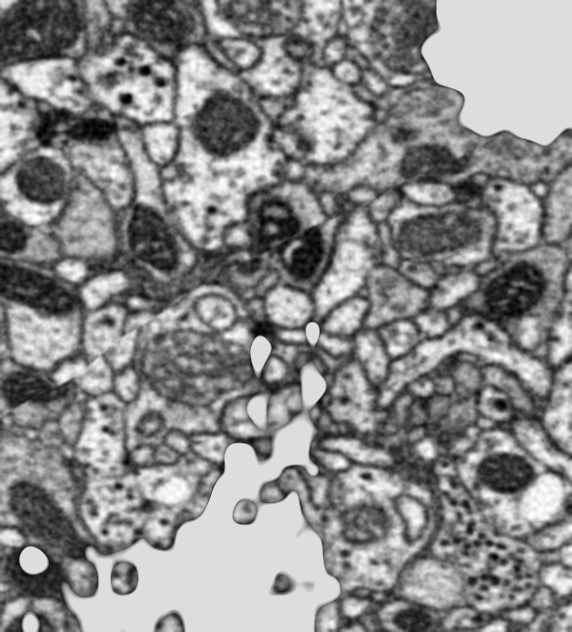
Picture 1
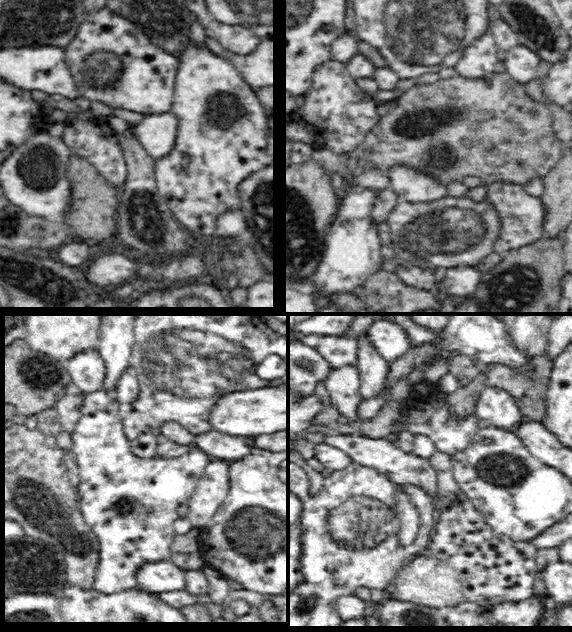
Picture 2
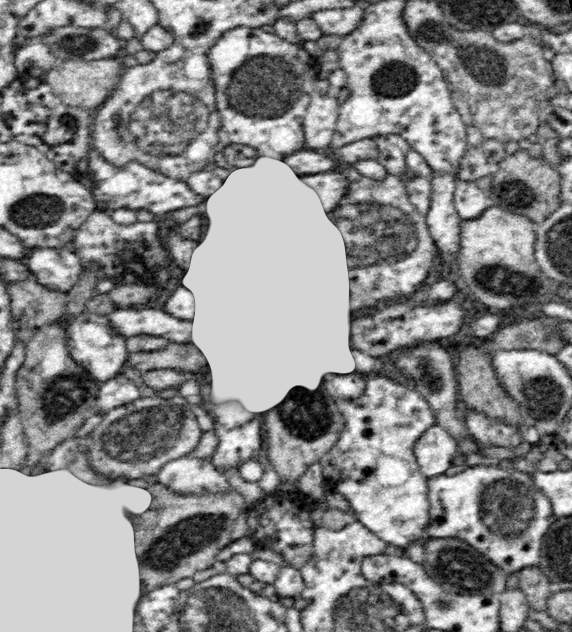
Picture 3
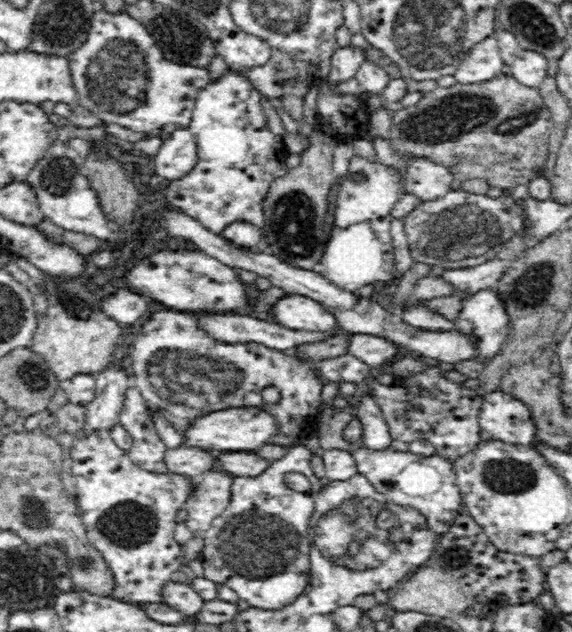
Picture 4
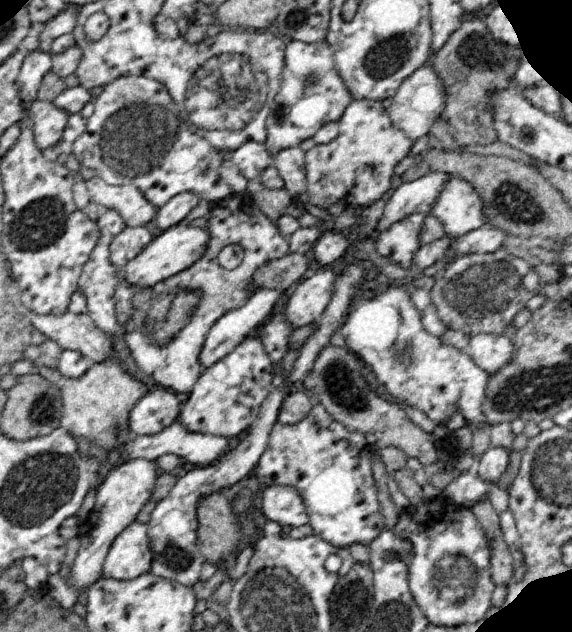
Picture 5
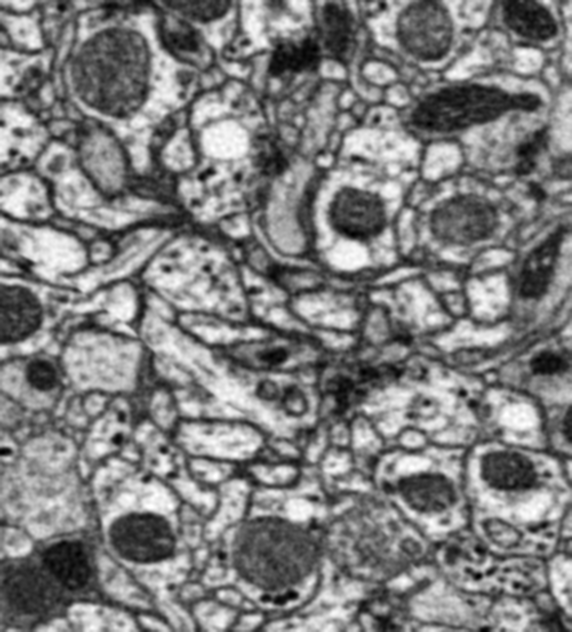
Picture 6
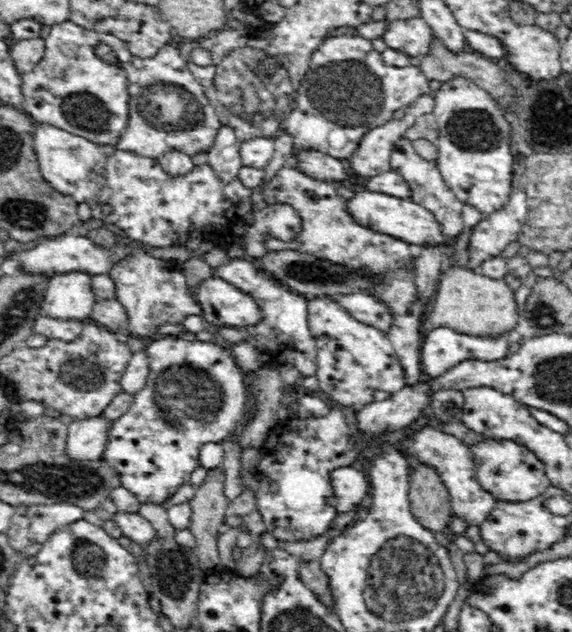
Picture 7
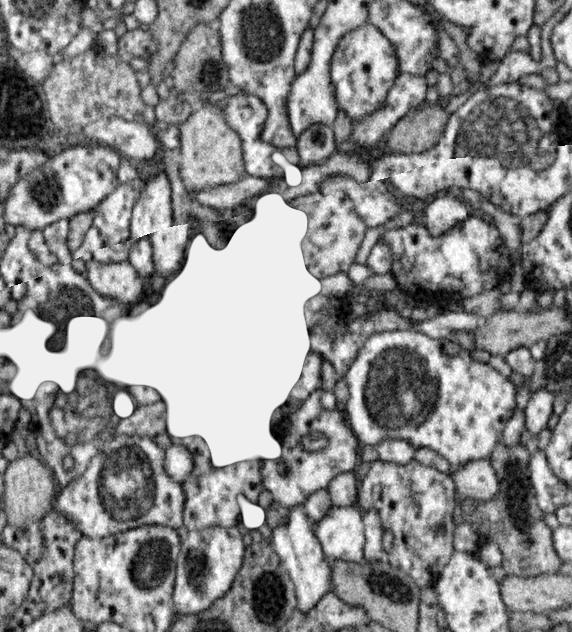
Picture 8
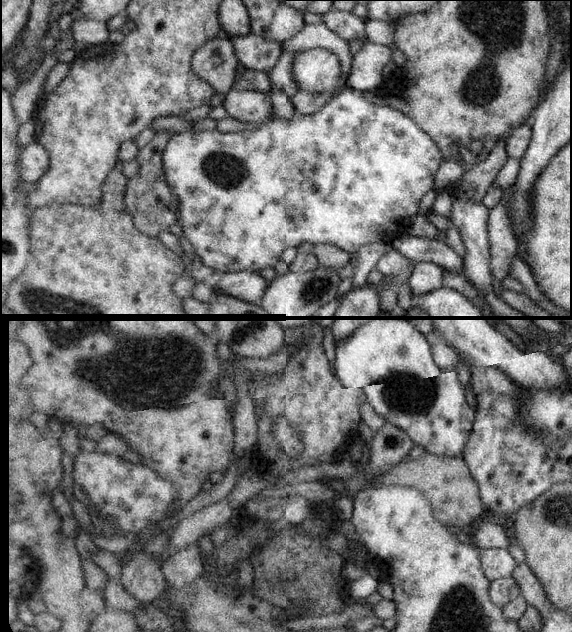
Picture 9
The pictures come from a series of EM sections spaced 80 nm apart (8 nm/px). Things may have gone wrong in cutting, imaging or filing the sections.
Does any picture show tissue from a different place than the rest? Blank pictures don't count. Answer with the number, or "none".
9

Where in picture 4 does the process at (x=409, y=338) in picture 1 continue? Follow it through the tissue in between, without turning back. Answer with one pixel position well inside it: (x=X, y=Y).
(x=373, y=351)

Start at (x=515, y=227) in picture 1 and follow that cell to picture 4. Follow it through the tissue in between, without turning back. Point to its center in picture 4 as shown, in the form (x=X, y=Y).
(x=544, y=217)

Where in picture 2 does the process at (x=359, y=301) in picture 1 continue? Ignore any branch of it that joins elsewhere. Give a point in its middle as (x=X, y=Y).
(x=333, y=321)

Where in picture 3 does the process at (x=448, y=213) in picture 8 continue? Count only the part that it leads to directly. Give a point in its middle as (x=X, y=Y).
(x=434, y=449)

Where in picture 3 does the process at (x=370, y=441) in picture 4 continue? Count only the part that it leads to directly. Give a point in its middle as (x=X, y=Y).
(x=184, y=250)

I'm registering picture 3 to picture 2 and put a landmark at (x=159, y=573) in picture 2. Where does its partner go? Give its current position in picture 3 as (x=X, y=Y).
(x=352, y=25)

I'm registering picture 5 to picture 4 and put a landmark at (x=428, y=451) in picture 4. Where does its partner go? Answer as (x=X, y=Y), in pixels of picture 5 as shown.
(x=329, y=125)

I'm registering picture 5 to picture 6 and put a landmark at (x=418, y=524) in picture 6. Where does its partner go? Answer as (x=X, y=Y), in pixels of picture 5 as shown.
(x=285, y=59)

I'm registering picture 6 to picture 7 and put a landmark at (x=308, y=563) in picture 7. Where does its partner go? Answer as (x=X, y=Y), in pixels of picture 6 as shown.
(x=210, y=70)

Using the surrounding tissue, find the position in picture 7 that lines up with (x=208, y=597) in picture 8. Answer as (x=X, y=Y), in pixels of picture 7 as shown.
(x=36, y=155)

